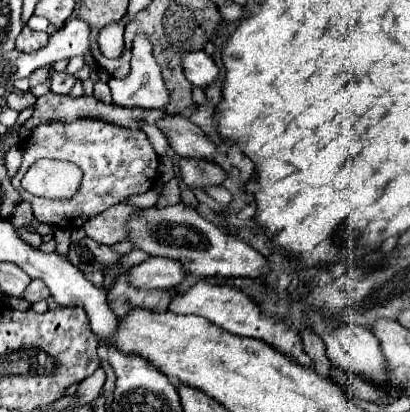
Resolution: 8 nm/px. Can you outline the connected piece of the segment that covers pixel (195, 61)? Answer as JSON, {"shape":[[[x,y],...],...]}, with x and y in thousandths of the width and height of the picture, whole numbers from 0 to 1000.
{"shape":[[[456,126],[446,146],[451,184],[471,209],[500,214],[534,189],[534,165],[500,126]]]}

